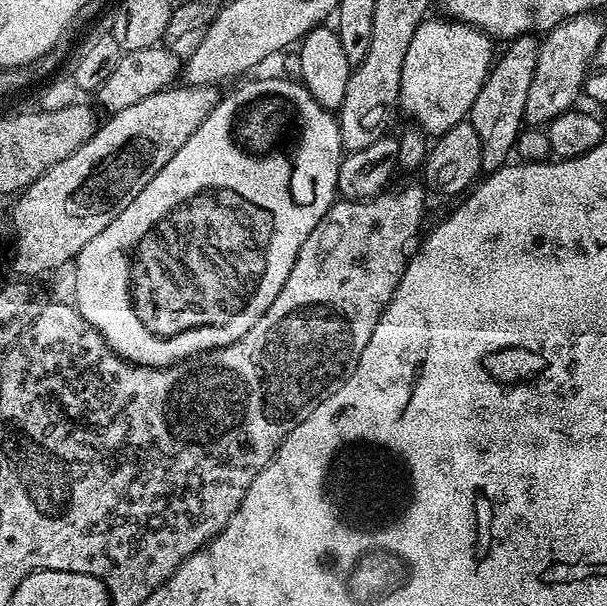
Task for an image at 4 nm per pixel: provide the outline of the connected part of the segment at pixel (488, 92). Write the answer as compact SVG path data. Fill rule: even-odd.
M538 35L516 36L502 49L501 55L492 63L491 73L477 94L469 113L469 123L481 138L480 169L490 174L512 159L515 139L519 137L525 121L525 98L529 98L529 82L533 82L533 70L537 66L537 54L541 40Z

